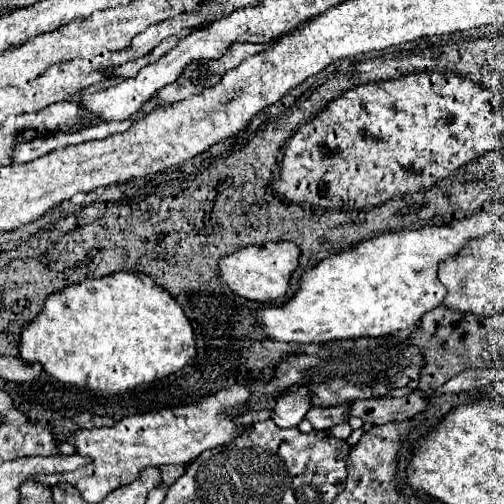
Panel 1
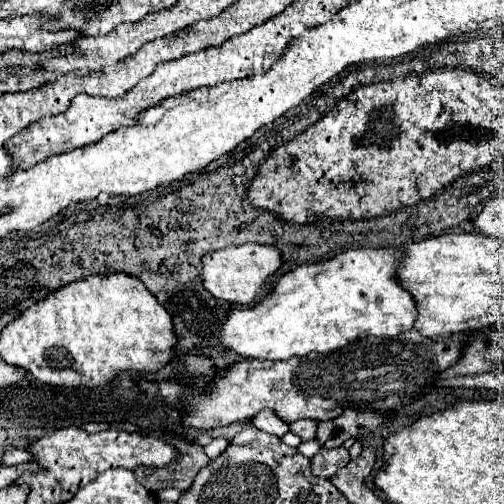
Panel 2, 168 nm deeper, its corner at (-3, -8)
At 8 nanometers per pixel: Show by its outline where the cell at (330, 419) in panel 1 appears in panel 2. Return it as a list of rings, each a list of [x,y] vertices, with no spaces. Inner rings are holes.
[[[296,420],[288,428],[292,434],[300,436],[302,440],[314,440],[314,436],[316,436],[316,422],[314,420]]]

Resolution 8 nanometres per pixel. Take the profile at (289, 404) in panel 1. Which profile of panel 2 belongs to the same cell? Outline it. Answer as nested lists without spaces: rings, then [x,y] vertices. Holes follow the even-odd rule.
[[[262,410],[258,412],[256,416],[252,416],[250,424],[262,432],[268,432],[268,434],[274,434],[274,436],[284,436],[288,432],[288,424],[282,422],[274,412],[270,410]]]

